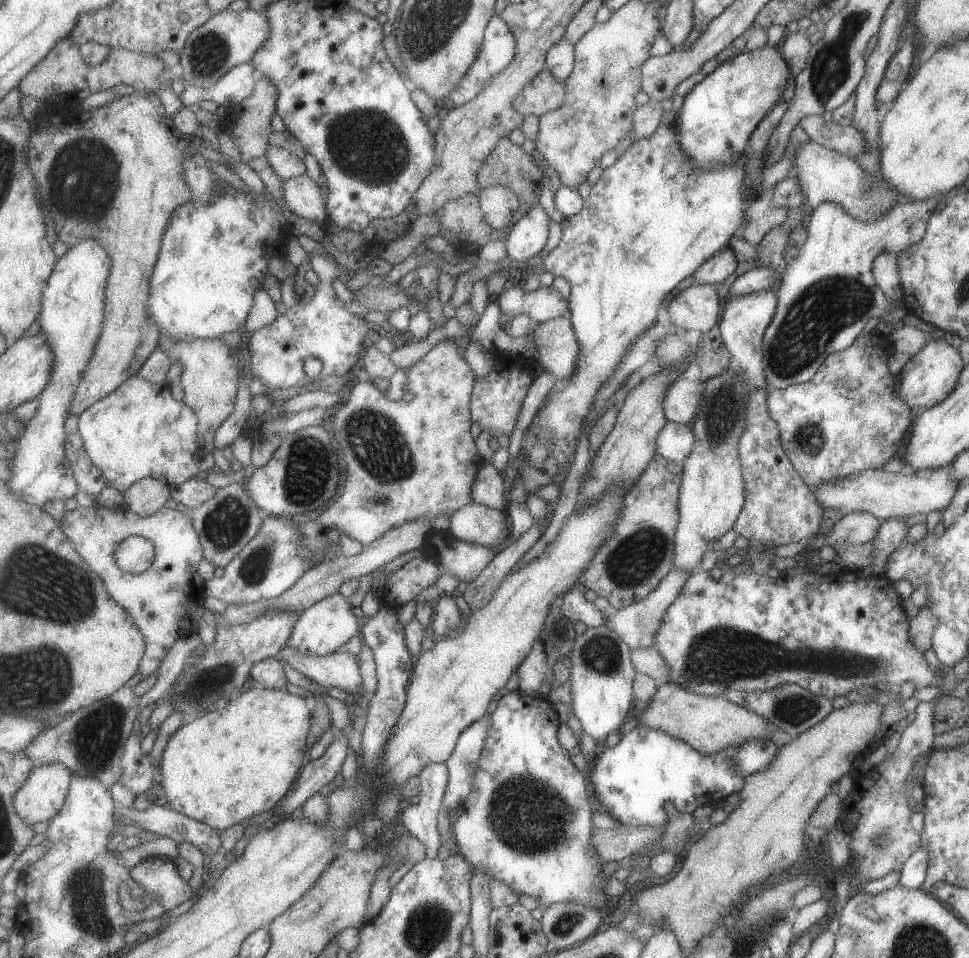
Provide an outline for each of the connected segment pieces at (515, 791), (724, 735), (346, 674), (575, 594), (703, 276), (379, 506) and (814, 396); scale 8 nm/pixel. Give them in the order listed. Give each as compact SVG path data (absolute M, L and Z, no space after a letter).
M519 690L508 693L495 704L492 711L494 726L488 734L488 744L486 744L486 750L484 750L484 758L480 760L480 766L478 766L480 770L476 770L476 790L472 792L470 800L466 802L466 812L455 822L453 832L459 844L459 852L466 856L475 868L486 870L490 878L508 882L516 892L520 892L522 895L528 894L528 896L538 898L545 909L554 906L554 904L560 904L560 902L578 902L578 904L584 904L584 906L590 906L590 908L606 911L608 898L604 894L604 886L606 886L606 876L602 872L604 862L596 854L594 846L591 845L592 832L594 832L592 808L590 808L590 798L588 798L588 792L591 790L586 790L584 776L582 776L582 772L576 770L576 762L572 758L572 752L560 740L559 732L562 720L560 720L560 714L558 714L558 710L554 708L554 705L546 698L532 696L532 694L526 694L526 692L520 692Z
M671 681L660 685L653 694L652 700L648 700L648 704L644 704L644 708L633 716L638 724L681 738L694 750L702 754L710 754L710 756L724 750L726 746L732 746L732 744L740 746L740 743L754 740L754 738L771 740L775 729L760 714L746 710L743 705L732 703L721 696L694 694Z
M290 645L280 657L283 661L282 657L287 664L325 687L340 688L356 697L364 695L364 678L356 653L346 650L328 656L314 656L302 654Z
M577 581L576 586L564 598L562 615L574 624L582 622L588 627L605 625L606 613L601 612L593 602L586 600L584 593L585 590Z
M730 243L724 244L716 256L712 255L694 274L691 274L693 284L716 285L724 280L731 281L738 268L739 258L739 254L730 246Z
M444 338L444 340L432 349L430 354L427 354L412 370L407 370L409 375L409 381L407 388L413 391L416 395L415 399L411 401L406 401L404 399L400 400L390 400L386 396L386 392L382 392L378 386L373 382L371 376L363 376L359 381L352 384L352 392L348 398L348 402L341 404L342 406L336 411L334 418L332 418L333 430L332 433L335 435L336 443L339 444L343 450L343 458L345 459L347 466L347 477L346 486L344 486L343 493L341 497L330 506L330 510L322 516L322 518L316 518L318 514L312 514L318 522L322 522L326 526L327 530L336 529L346 536L356 539L365 545L376 544L380 538L384 538L386 534L392 532L395 528L400 528L404 526L406 522L417 520L422 516L428 516L428 518L435 519L437 516L442 516L442 514L448 514L450 518L454 517L454 514L458 510L464 509L464 506L468 506L470 502L475 502L474 500L474 484L476 484L476 478L480 474L480 470L483 469L484 461L480 452L478 452L478 442L477 438L474 438L472 434L472 428L474 428L474 418L473 418L473 394L476 390L476 384L478 384L478 376L474 372L474 368L468 364L464 356L465 344L459 342L454 338Z
M862 332L852 346L828 356L808 382L784 390L773 389L767 396L768 412L778 424L782 446L802 480L812 490L822 482L881 469L900 452L904 434L910 430L915 412L894 392L896 376L888 367L888 358L892 354L894 348L886 336Z

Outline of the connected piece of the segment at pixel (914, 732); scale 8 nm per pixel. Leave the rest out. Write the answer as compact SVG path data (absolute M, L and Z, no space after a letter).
M934 699L920 702L915 708L916 718L900 730L901 738L895 750L887 754L875 767L852 773L853 789L842 802L839 828L851 836L850 864L856 868L856 877L862 880L880 879L890 872L901 872L908 859L921 847L918 832L910 826L914 807L911 793L912 767L922 756L929 756L935 748Z

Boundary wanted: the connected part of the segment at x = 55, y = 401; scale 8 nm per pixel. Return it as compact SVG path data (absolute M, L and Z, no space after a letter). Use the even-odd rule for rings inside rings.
M84 238L76 248L59 260L44 292L42 332L48 336L56 354L54 376L40 397L38 414L28 423L28 432L17 441L14 476L8 482L18 498L32 506L44 508L54 500L74 498L81 491L75 470L67 454L66 422L70 417L72 402L82 386L82 378L96 354L98 342L104 334L106 310L108 310L109 278L114 260L108 248L96 238Z

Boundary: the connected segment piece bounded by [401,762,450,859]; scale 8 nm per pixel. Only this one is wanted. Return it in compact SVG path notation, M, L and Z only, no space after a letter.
M436 762L418 777L422 780L420 801L403 810L401 821L410 834L428 846L428 857L438 858L443 845L439 824L450 781L449 768L444 762Z

